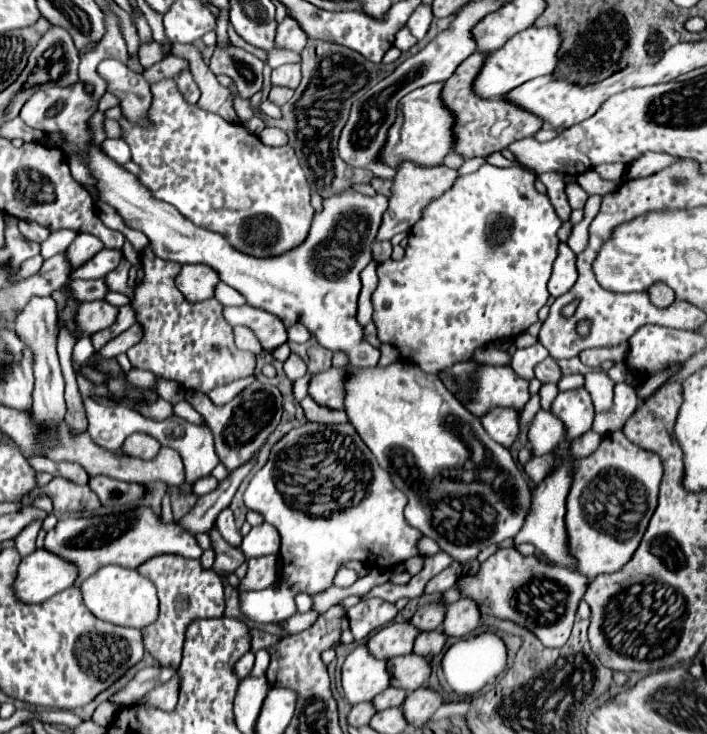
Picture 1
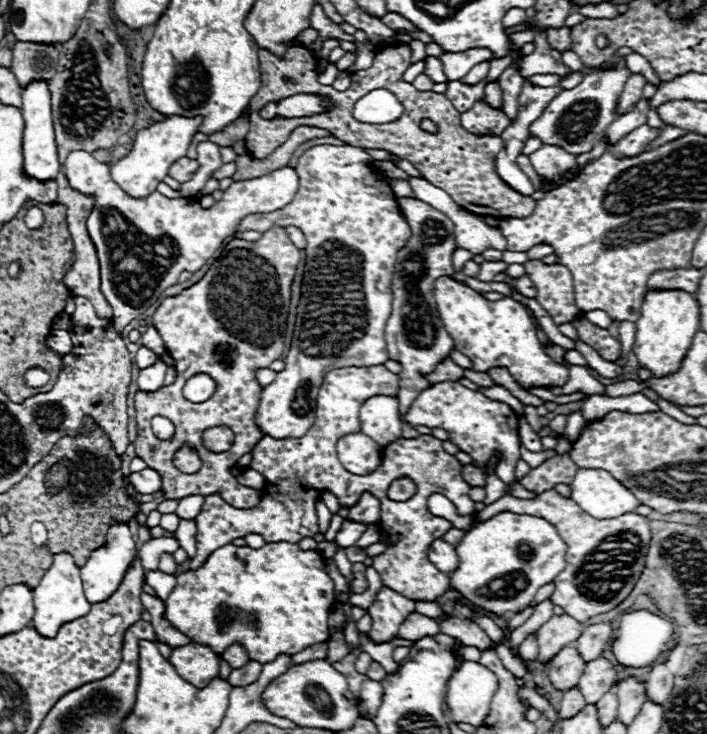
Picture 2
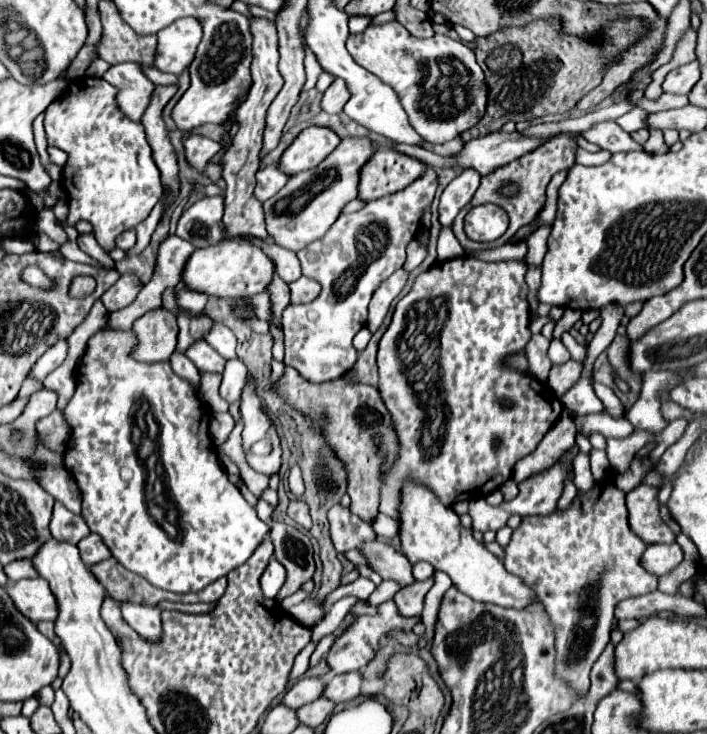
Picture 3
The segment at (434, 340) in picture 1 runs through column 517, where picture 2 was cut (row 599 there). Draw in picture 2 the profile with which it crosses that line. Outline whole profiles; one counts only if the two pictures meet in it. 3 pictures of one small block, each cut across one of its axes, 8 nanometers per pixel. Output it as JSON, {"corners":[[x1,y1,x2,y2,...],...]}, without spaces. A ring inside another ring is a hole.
{"corners":[[268,542,264,548,248,548,248,546,222,546,218,550,214,550,208,560,204,562,204,566,200,566,198,570,186,570,186,572,180,572,176,574,176,586,174,590,170,592,168,600,164,600,166,604,166,618,168,622,172,622,172,626,176,626,176,630,180,630,182,634,188,634,188,638,196,640,196,642,202,642,206,646,212,646,212,650,216,650,216,654,222,654,228,646,232,644,240,644,244,646,244,650,248,650,248,658,250,660,256,660,260,664,268,664,268,662,274,662,280,654,298,654,302,652,304,648,312,646,312,644,318,644,318,642,328,642,330,640,330,628,328,628,328,616,330,616,330,610,334,606,334,580,324,572,324,558,314,552,314,550,300,550,298,544,290,544,290,542]]}

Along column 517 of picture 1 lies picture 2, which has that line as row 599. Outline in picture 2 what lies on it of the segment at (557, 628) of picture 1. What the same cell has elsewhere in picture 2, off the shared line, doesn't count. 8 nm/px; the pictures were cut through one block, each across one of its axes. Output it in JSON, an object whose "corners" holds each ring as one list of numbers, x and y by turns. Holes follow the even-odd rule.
{"corners":[[546,490,534,500,520,500,510,494,504,494,500,500,480,510,478,520,480,522,488,520,504,510,514,512,514,514,532,514,532,516,544,518,552,522,560,538,568,542,566,568,554,578,556,590,550,600,552,604,564,608,568,616,576,618,582,624,586,624,596,614,616,608,632,592,634,584,638,582,644,570,644,558,650,546,650,524,646,516,630,512,618,518,598,520,586,514,570,498,560,496,556,490],[568,564,574,568,568,568],[594,564,602,564,602,566,594,566]]}

